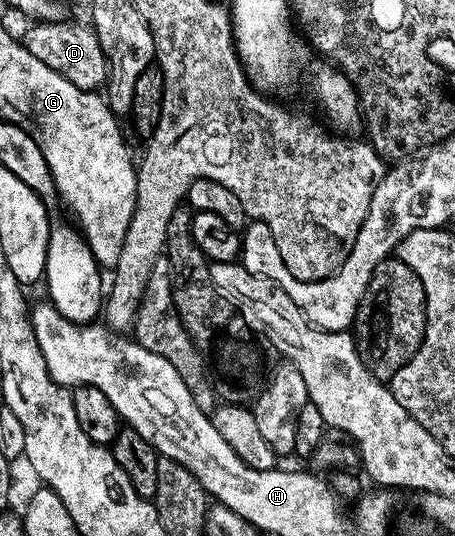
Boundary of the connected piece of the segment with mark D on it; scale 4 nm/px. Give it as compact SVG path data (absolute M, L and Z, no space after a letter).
M72 20L38 21L23 35L23 41L27 52L31 52L31 56L36 56L42 64L47 64L47 68L59 72L59 76L71 80L71 84L84 90L97 90L106 85L109 76L109 62L105 59L105 53L92 25L80 26L79 23L72 22Z

